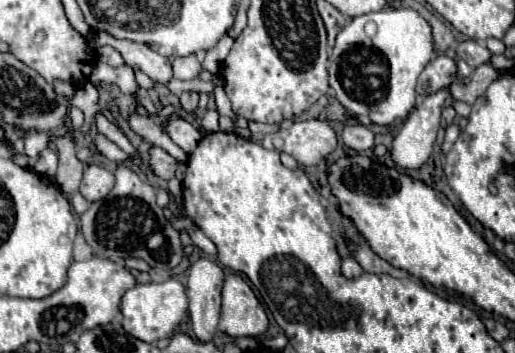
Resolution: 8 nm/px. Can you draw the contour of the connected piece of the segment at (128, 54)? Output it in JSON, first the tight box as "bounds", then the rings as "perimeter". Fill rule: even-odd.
{"bounds":[90,32,172,84],"perimeter":[[[94,32],[90,42],[100,48],[100,46],[112,46],[116,48],[124,62],[140,72],[144,72],[146,76],[150,76],[154,82],[162,82],[166,84],[172,78],[172,64],[170,58],[154,52],[150,46],[142,44],[142,42],[132,42],[132,40],[118,40],[112,38],[108,32]]]}

